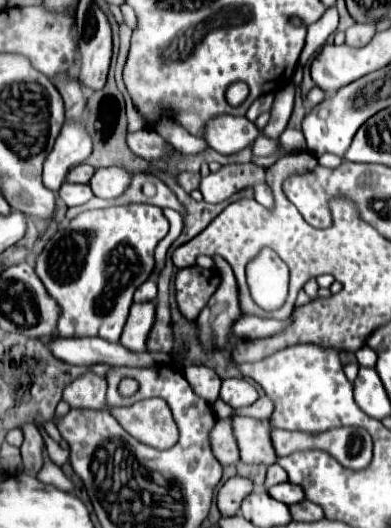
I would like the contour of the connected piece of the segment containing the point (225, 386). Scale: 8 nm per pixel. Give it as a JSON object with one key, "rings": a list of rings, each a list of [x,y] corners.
{"rings":[[[228,378],[228,380],[222,380],[220,398],[232,408],[244,408],[258,400],[258,392],[250,382],[242,378]]]}

